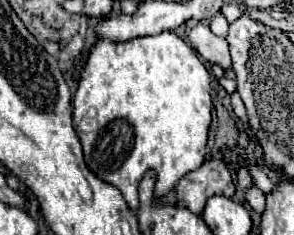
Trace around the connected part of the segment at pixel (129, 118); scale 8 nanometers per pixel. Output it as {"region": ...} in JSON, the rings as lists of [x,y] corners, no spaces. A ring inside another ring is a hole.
{"region":[[[160,32],[156,36],[142,36],[142,38],[134,38],[126,44],[114,44],[110,40],[100,40],[96,42],[96,46],[90,50],[88,58],[86,58],[86,68],[82,72],[82,78],[78,82],[78,92],[76,92],[76,108],[74,108],[74,130],[82,142],[82,150],[84,150],[84,160],[86,166],[90,168],[92,174],[96,174],[102,182],[108,182],[112,186],[116,186],[128,208],[136,210],[138,208],[138,184],[142,180],[142,176],[152,170],[156,172],[156,184],[154,184],[154,198],[162,198],[166,196],[176,184],[178,180],[188,174],[190,170],[196,170],[202,166],[204,156],[206,156],[206,140],[208,140],[208,128],[210,128],[210,116],[212,116],[212,76],[208,72],[206,66],[200,62],[198,54],[176,34],[176,32]]]}

